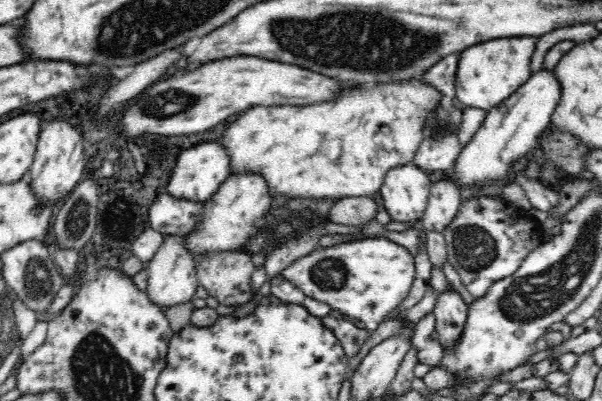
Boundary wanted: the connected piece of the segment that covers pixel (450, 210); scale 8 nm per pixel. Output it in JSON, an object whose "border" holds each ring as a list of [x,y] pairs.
{"border":[[[436,175],[431,182],[428,204],[420,226],[426,232],[444,233],[460,207],[460,188],[454,182]]]}

